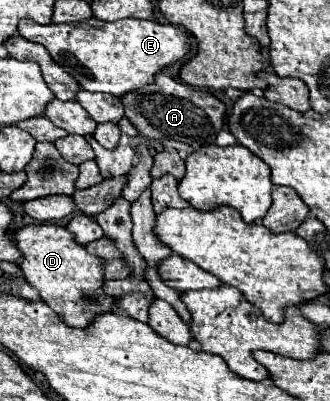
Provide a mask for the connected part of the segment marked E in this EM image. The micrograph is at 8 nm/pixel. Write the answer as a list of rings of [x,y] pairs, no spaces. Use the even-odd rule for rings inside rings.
[[[23,20],[19,22],[19,34],[31,42],[39,42],[43,44],[51,58],[65,68],[77,82],[81,88],[89,90],[89,92],[107,92],[113,96],[123,96],[129,90],[137,90],[139,86],[151,84],[153,76],[167,64],[177,62],[179,58],[183,58],[189,52],[189,36],[185,34],[185,30],[171,26],[171,24],[159,24],[155,20],[117,20],[117,22],[81,22],[79,26],[71,26],[71,24],[37,24],[31,20]]]

